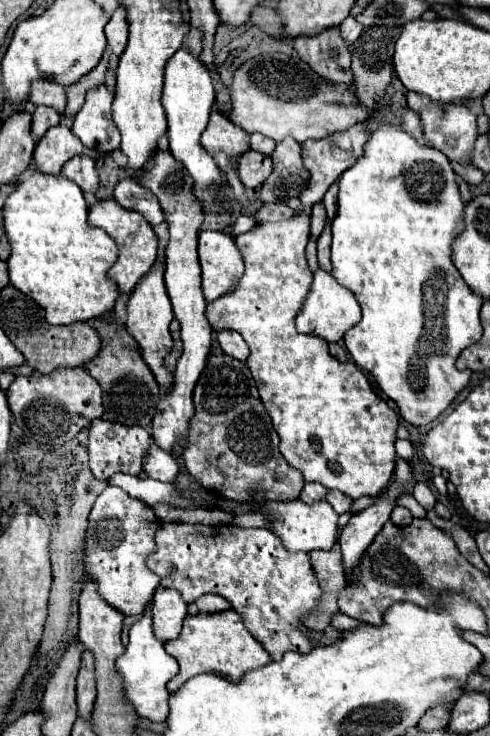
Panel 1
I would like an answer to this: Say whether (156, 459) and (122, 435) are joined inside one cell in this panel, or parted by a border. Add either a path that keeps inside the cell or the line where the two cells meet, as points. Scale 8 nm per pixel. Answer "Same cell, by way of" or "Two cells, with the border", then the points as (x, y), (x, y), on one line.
Two cells, with the border (143, 471), (144, 456), (146, 450), (148, 450), (148, 448), (150, 447), (150, 442), (152, 438)

